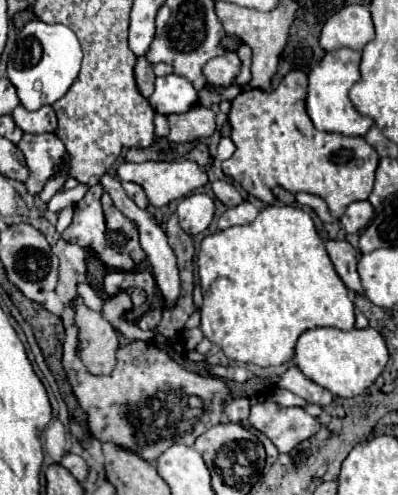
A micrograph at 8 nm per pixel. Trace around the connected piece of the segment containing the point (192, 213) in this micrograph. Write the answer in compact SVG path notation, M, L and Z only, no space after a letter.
M192 193L180 201L176 213L180 219L180 227L188 235L196 235L212 223L214 201L206 193Z

